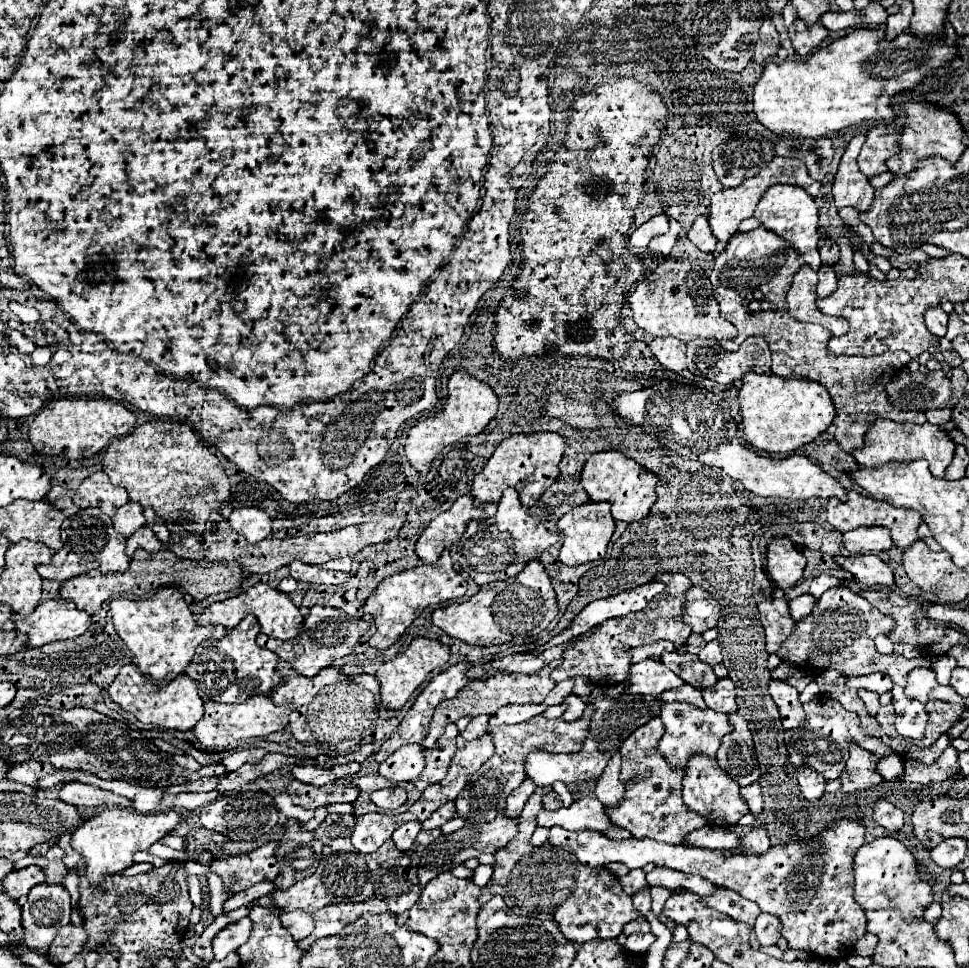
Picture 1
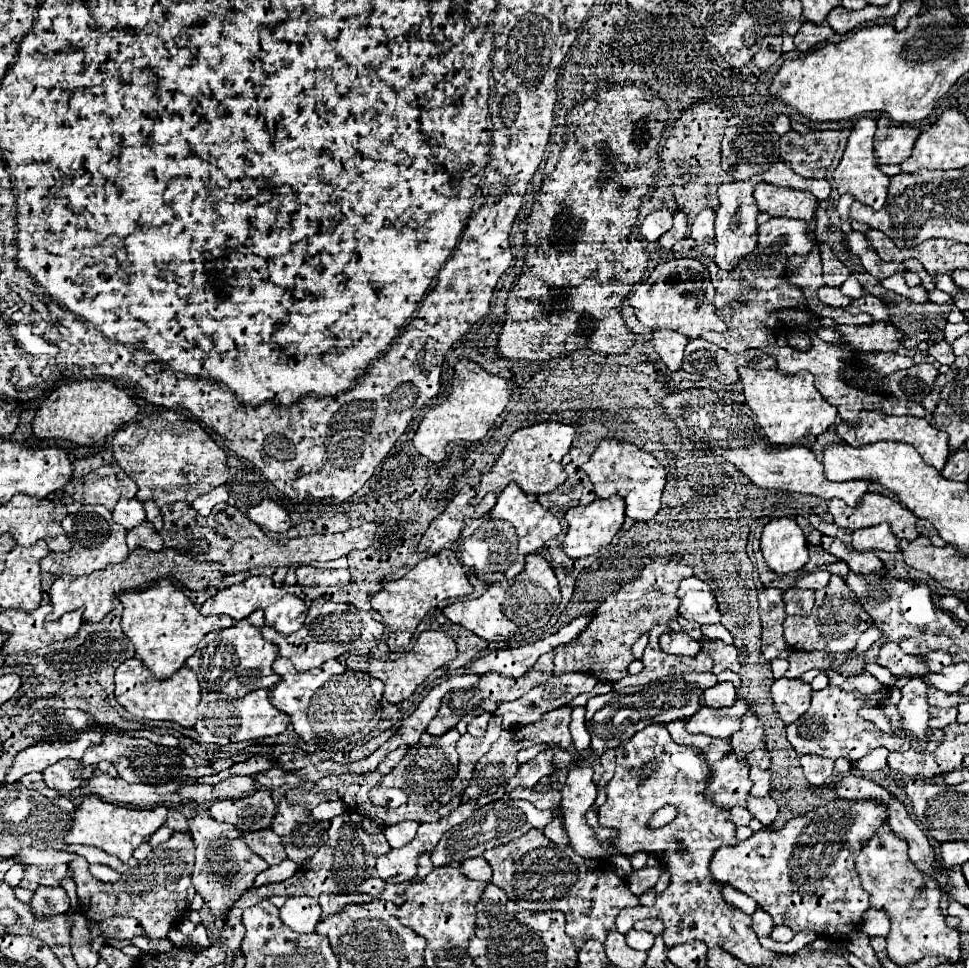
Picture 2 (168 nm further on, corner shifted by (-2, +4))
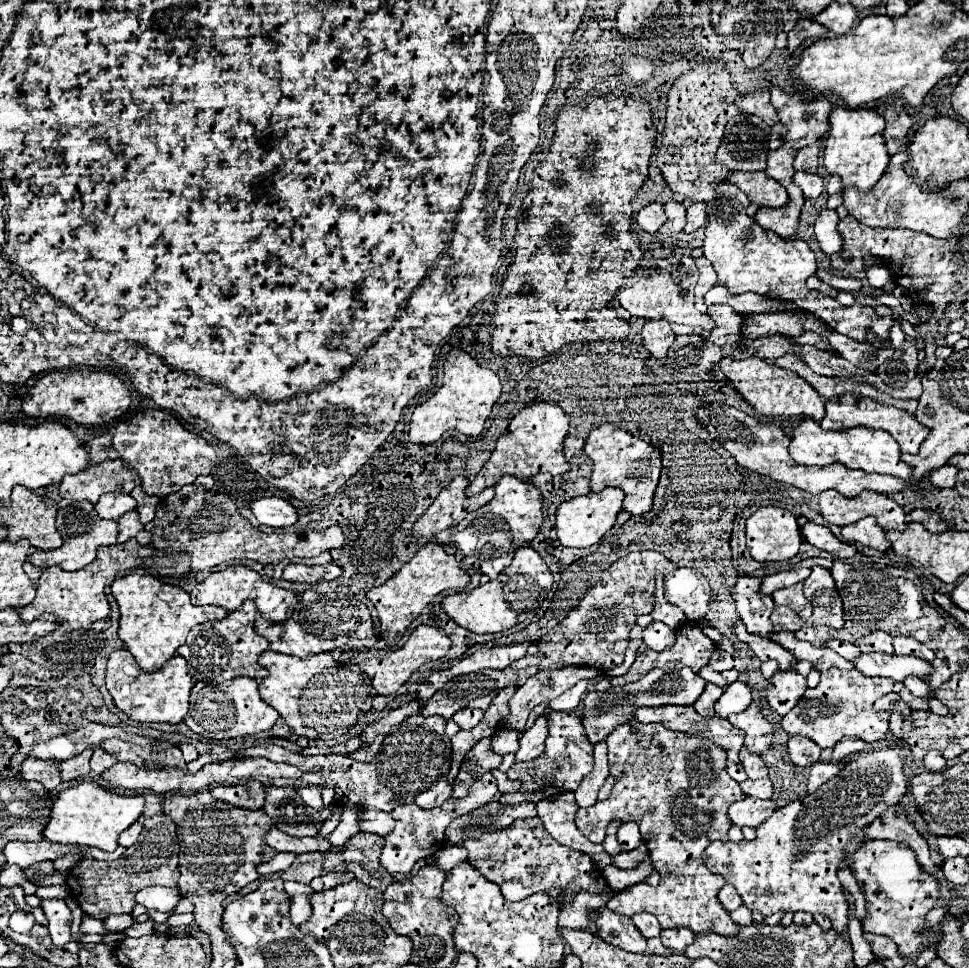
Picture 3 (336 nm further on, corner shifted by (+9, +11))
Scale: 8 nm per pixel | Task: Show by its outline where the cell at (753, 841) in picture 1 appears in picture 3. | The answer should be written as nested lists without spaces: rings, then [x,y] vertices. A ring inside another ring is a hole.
[[[759,778],[759,780],[745,780],[741,782],[741,788],[745,796],[755,796],[755,798],[771,798],[771,780],[769,778]]]

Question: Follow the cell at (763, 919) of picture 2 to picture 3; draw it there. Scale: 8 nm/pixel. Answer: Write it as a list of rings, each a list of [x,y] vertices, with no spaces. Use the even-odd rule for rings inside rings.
[[[741,906],[741,908],[733,910],[733,912],[731,912],[731,918],[733,918],[733,922],[739,924],[739,926],[747,926],[747,924],[753,922],[753,918],[751,918],[751,910],[749,910],[747,906]]]

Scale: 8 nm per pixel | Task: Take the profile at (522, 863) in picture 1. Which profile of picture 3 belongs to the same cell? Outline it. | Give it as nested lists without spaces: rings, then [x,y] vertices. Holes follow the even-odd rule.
[[[539,818],[515,820],[503,830],[483,834],[481,838],[463,840],[463,848],[467,848],[467,862],[487,880],[495,882],[503,896],[511,902],[519,902],[535,892],[547,892],[559,902],[559,906],[563,906],[569,904],[581,890],[599,894],[609,892],[609,886],[595,868],[593,860],[585,852],[577,852],[553,840]]]

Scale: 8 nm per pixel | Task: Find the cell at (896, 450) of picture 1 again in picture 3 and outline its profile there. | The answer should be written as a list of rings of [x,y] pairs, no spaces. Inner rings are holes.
[[[843,394],[843,396],[835,396],[835,398],[829,398],[825,402],[825,418],[819,422],[825,430],[841,430],[841,428],[853,428],[853,426],[867,426],[867,428],[879,428],[879,430],[885,430],[889,432],[897,444],[901,446],[901,452],[909,452],[909,454],[915,454],[919,452],[919,446],[921,442],[927,438],[927,428],[923,424],[919,424],[915,420],[913,414],[905,412],[905,410],[899,410],[895,406],[885,406],[885,404],[879,404],[871,398],[863,398],[863,396],[857,396],[857,394]]]

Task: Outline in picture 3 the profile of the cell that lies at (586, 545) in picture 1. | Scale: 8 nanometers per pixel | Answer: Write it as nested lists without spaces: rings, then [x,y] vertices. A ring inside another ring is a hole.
[[[605,488],[599,494],[589,492],[585,496],[563,502],[557,508],[559,542],[563,546],[573,546],[573,548],[587,548],[587,546],[597,544],[605,536],[605,532],[615,524],[615,518],[621,512],[621,504],[623,504],[623,490],[619,490],[619,488]]]

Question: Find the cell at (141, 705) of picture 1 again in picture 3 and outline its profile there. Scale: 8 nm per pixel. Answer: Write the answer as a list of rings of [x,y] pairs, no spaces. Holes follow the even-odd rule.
[[[115,650],[111,656],[109,656],[109,662],[107,662],[107,690],[109,694],[113,696],[113,702],[115,706],[125,712],[131,720],[135,722],[166,722],[167,724],[179,724],[185,714],[187,714],[187,708],[189,708],[189,690],[193,686],[193,680],[189,676],[189,670],[187,670],[187,660],[183,660],[181,656],[173,656],[161,670],[153,672],[153,674],[147,674],[143,672],[135,658],[131,656],[129,650]]]

